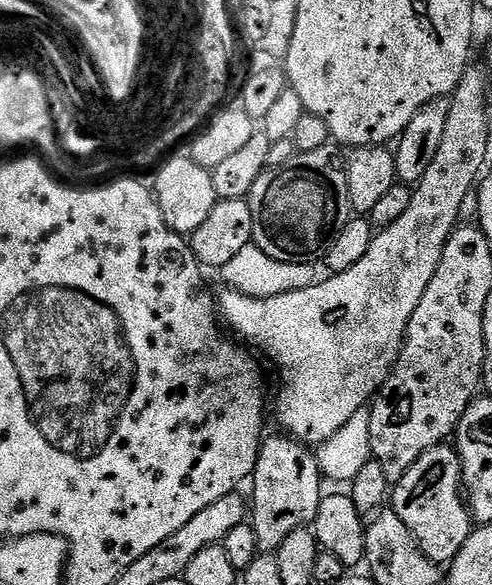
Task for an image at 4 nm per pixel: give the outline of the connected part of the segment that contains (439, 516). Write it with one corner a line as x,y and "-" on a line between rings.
444,442
421,454
390,489
389,508
409,526
409,534
434,564
450,565
473,531
473,517
463,491
463,471
454,447

